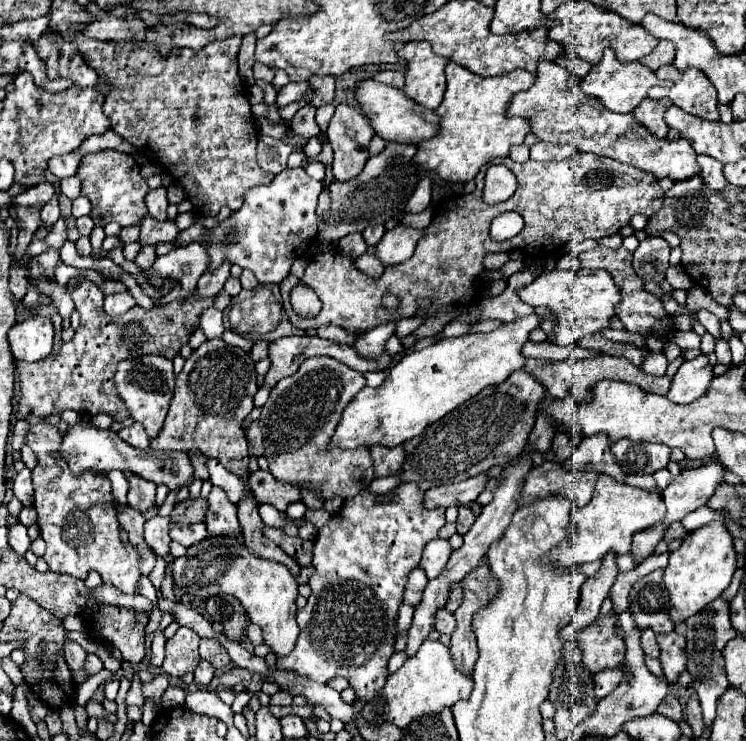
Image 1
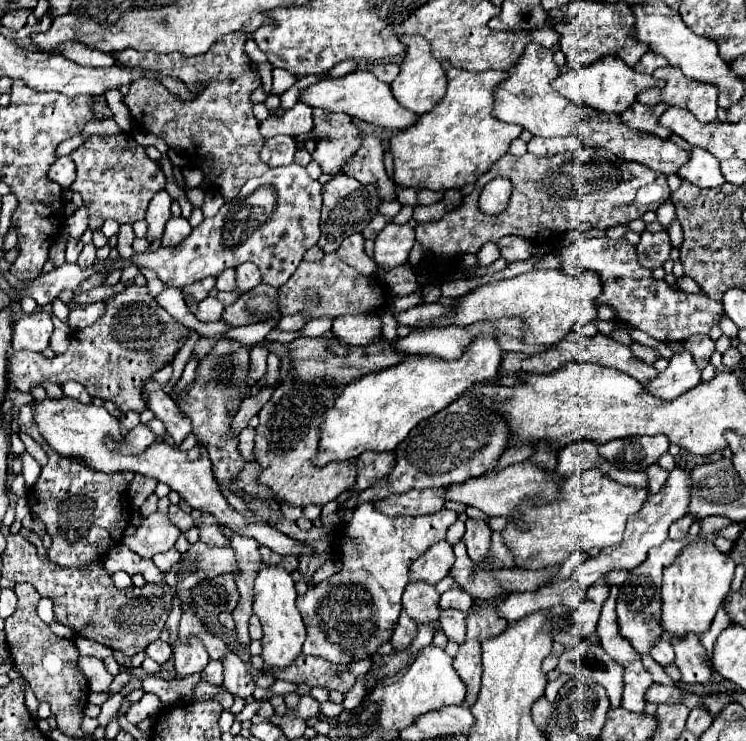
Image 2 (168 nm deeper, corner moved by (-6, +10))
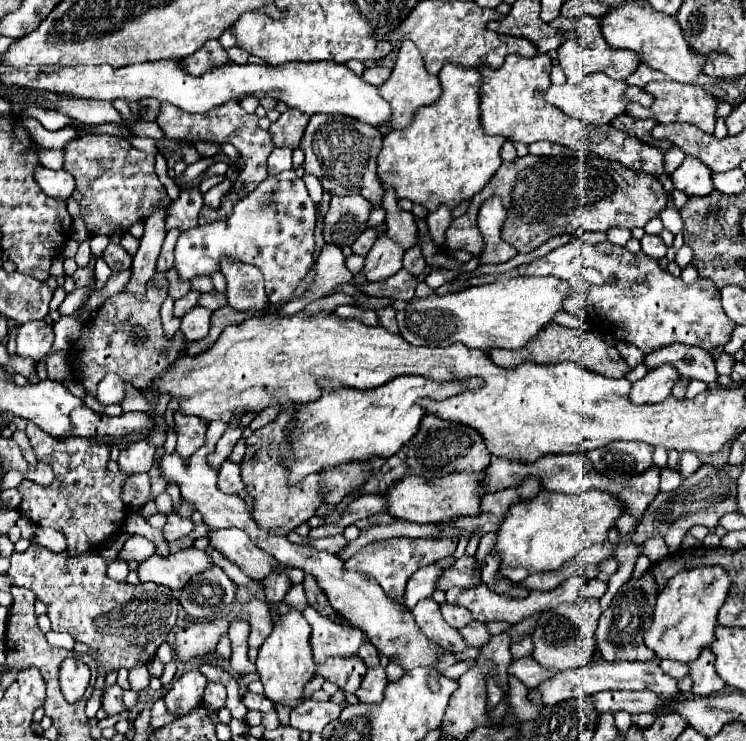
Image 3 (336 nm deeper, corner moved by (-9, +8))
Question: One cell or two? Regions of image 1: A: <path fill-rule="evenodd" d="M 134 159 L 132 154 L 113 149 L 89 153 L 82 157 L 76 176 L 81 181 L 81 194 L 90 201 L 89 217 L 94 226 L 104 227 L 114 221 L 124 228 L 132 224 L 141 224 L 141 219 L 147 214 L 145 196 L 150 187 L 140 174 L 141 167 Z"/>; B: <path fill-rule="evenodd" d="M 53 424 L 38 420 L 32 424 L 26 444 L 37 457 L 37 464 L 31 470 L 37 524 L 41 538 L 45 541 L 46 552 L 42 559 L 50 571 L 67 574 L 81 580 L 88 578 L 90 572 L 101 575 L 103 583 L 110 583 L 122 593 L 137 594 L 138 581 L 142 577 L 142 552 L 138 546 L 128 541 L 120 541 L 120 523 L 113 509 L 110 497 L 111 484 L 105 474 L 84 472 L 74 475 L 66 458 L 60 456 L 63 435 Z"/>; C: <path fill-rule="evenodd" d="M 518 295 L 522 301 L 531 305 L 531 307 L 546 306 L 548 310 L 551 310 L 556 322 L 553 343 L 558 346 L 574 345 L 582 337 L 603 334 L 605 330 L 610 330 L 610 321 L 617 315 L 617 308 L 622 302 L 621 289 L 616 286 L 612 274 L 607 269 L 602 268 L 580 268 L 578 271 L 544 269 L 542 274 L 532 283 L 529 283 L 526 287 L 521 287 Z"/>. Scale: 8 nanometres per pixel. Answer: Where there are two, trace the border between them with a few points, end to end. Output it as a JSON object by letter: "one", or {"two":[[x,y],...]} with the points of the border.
{"A":"one","B":"one","C":"one"}

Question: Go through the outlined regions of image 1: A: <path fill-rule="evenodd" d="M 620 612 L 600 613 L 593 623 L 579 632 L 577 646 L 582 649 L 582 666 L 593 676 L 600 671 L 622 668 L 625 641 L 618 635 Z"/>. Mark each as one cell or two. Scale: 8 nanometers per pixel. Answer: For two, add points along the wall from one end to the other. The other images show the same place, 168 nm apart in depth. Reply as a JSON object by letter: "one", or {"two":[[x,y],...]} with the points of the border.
{"A":"one"}

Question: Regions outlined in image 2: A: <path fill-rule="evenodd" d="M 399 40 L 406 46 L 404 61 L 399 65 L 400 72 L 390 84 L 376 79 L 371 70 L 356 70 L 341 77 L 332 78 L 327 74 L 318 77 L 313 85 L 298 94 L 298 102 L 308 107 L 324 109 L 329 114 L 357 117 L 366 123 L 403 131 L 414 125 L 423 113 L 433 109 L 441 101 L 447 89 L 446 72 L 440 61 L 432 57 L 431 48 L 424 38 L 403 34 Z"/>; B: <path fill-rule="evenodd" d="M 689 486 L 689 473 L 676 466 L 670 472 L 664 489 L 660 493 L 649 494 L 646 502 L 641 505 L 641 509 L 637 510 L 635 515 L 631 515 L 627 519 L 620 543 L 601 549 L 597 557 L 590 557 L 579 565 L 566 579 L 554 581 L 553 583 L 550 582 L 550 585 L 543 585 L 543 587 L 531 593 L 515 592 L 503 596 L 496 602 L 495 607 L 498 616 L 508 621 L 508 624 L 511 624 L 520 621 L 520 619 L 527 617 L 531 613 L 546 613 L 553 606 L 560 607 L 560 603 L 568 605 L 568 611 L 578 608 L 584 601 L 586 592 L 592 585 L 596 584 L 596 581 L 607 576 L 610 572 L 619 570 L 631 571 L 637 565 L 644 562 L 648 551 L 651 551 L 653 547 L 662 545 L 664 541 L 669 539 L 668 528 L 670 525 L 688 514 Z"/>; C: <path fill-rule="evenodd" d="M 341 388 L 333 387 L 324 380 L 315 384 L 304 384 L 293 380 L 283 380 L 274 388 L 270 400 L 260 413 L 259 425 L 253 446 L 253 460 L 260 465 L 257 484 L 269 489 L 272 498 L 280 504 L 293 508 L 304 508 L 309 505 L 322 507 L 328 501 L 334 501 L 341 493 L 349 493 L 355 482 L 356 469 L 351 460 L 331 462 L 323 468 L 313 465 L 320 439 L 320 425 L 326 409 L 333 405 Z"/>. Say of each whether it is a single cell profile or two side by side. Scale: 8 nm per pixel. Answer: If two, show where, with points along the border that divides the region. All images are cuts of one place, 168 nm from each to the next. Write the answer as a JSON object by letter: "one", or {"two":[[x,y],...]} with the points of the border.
{"A":{"two":[[389,84],[391,94],[405,108],[418,116]]},"B":"one","C":"one"}

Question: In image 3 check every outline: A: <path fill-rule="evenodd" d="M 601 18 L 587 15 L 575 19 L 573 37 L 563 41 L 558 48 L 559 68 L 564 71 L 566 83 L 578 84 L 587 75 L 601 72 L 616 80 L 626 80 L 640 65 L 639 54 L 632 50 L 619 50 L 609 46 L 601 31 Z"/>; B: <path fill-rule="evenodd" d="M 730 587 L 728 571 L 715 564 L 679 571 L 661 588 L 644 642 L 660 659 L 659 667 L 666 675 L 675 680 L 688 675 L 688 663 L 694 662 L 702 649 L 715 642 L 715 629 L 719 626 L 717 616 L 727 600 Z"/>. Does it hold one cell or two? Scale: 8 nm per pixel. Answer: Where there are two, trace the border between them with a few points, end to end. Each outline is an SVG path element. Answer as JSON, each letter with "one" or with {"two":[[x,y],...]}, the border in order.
{"A":"one","B":{"two":[[660,660],[662,658],[670,658],[674,661],[687,663]]}}

